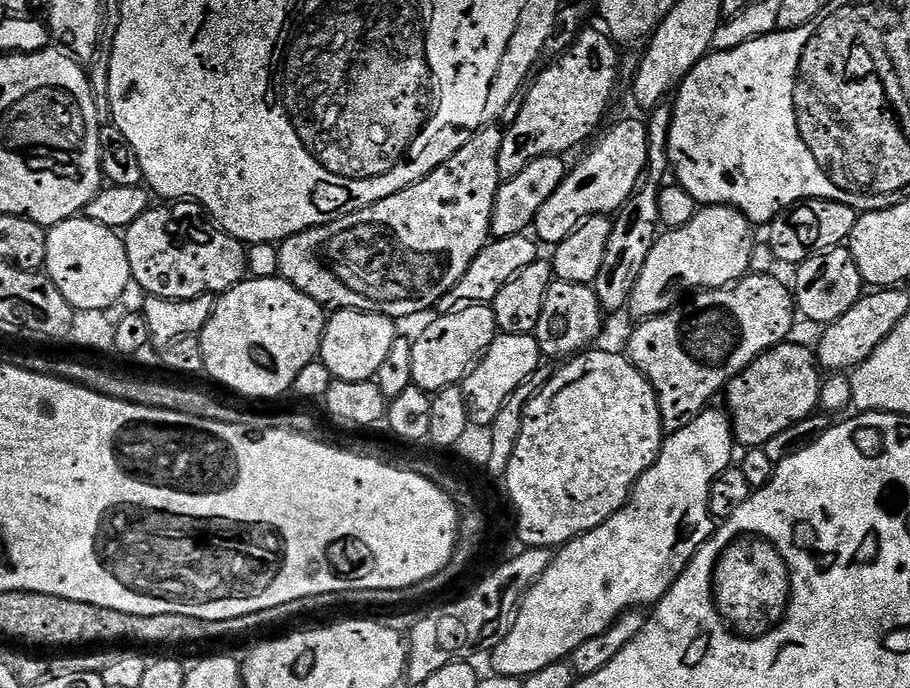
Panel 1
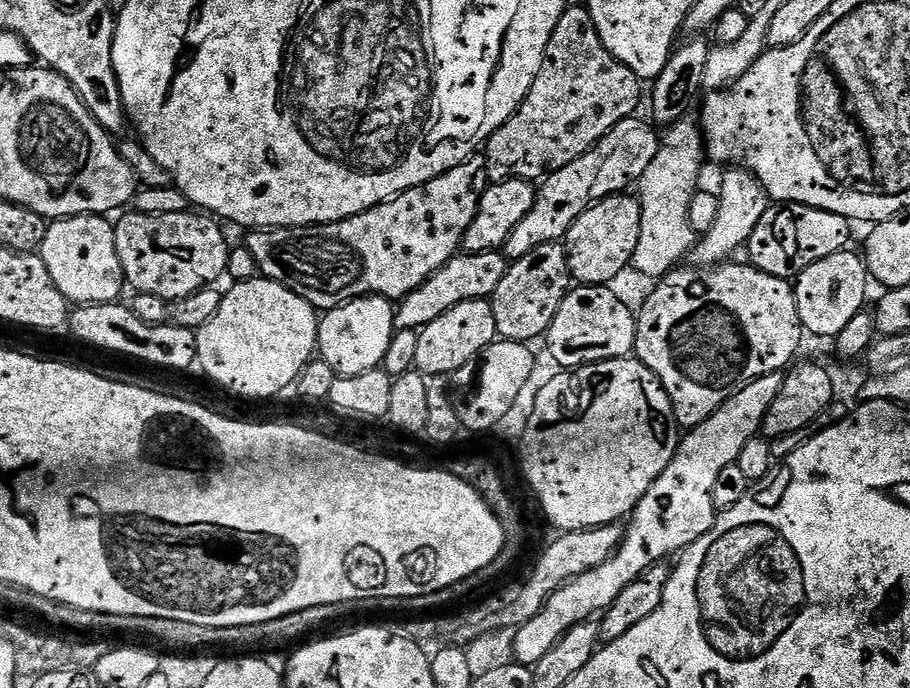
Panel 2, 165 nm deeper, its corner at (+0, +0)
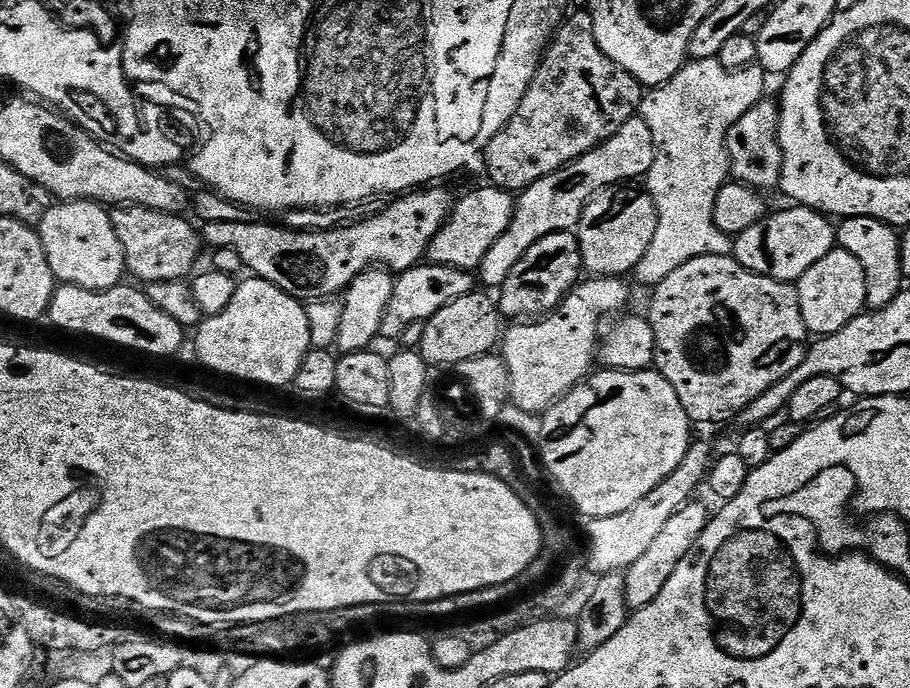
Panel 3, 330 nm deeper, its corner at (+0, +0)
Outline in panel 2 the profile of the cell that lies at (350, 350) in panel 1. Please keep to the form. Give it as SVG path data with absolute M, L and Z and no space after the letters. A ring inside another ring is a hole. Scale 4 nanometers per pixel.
M360 296L357 300L350 300L347 304L340 304L336 308L329 308L319 317L318 338L316 347L319 359L325 360L336 372L337 376L353 376L366 374L366 370L381 367L386 358L386 350L390 350L392 335L396 333L396 309L393 301L385 296Z

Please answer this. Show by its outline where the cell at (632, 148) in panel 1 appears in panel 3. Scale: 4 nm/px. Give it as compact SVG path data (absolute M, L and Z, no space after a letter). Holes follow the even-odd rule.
M639 118L627 120L608 140L603 140L597 148L591 148L585 156L559 168L554 174L534 182L516 200L514 218L510 226L506 226L506 234L490 246L486 258L482 258L478 269L478 280L485 289L499 290L506 282L510 270L518 266L518 261L538 238L546 238L546 234L566 232L575 229L580 222L584 208L593 196L610 188L614 184L636 182L647 177L650 166L654 166L656 143L654 134L650 134L650 126Z

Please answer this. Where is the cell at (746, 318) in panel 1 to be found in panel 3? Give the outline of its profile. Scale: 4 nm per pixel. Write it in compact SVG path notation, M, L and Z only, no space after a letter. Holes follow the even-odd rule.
M732 256L694 258L690 262L678 266L678 270L674 270L674 274L666 277L661 284L655 285L653 292L656 293L653 294L652 301L648 304L646 318L654 330L654 342L656 343L655 367L660 375L666 378L666 382L670 382L670 386L674 386L674 394L678 394L678 402L682 402L682 410L686 410L688 419L692 421L693 425L720 424L723 420L735 421L744 409L752 405L754 398L758 398L766 390L770 390L770 386L774 386L779 380L786 378L790 374L790 370L794 370L802 362L806 345L810 340L810 333L808 327L802 322L800 299L795 287L790 284L783 284L781 280L771 280L765 276L754 274L741 266Z

